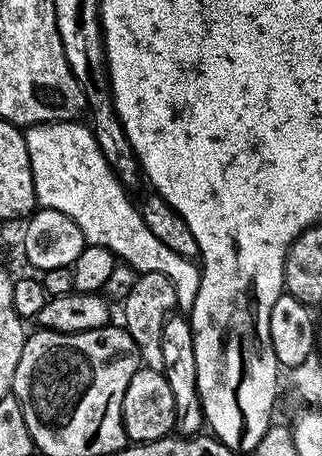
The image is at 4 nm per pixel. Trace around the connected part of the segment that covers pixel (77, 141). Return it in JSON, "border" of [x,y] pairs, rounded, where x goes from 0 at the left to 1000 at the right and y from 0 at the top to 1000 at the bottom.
{"border":[[[149,261],[71,285],[115,452],[211,471],[252,500],[264,535],[329,542],[432,601],[516,603],[540,621],[550,675],[571,686],[593,684],[621,627],[624,588],[531,550],[463,507],[425,447],[398,434],[401,417],[373,404],[320,344],[283,281],[248,272],[245,263]]]}

